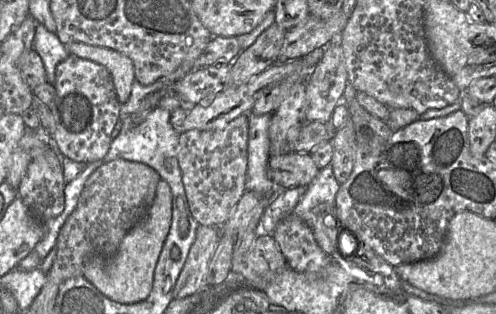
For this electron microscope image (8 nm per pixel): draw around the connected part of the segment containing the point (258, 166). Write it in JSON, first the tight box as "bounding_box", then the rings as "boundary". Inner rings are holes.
{"bounding_box":[246,114,273,194],"boundary":[[[249,114],[246,191],[266,194],[273,187],[273,182],[267,175],[267,163],[270,156],[268,131],[271,118],[272,114]]]}

